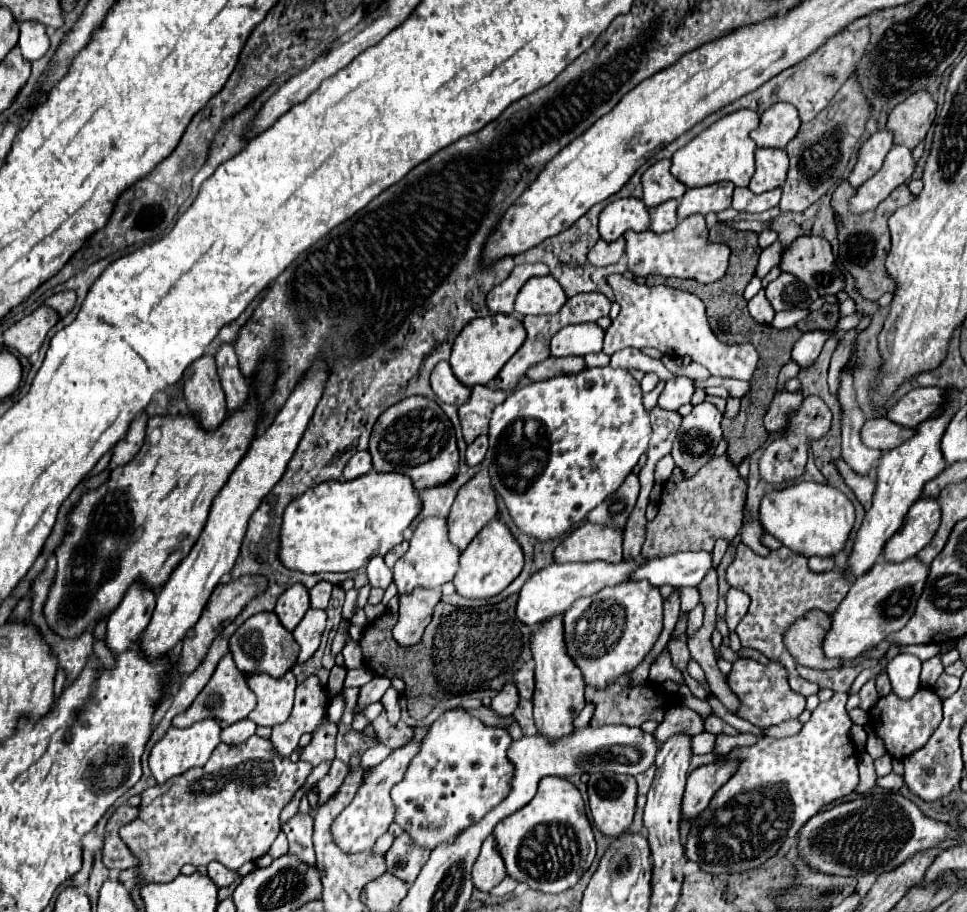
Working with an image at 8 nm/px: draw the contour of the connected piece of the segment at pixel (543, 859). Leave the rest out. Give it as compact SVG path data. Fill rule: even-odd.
M542 777L538 793L534 799L524 805L518 813L512 813L510 817L504 817L494 827L494 839L498 843L500 855L506 863L506 871L512 879L526 883L534 891L542 893L562 893L578 883L582 873L590 867L594 855L596 855L596 843L592 835L592 825L586 817L584 801L580 791L564 777Z

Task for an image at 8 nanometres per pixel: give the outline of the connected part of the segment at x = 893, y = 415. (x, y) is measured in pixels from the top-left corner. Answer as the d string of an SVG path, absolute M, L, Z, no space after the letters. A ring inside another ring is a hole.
M918 387L908 391L894 407L888 409L886 417L902 427L914 429L918 423L938 413L944 399L944 391L940 387Z

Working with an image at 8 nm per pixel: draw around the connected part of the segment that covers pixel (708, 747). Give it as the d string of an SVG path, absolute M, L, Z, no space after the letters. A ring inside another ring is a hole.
M700 733L700 735L694 735L692 737L692 753L698 755L698 753L710 753L714 749L714 741L716 741L716 735L714 733Z

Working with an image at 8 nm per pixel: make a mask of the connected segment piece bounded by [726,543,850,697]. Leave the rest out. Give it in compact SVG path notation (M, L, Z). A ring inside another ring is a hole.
M740 543L736 549L736 557L726 573L730 587L742 589L752 599L748 613L736 627L742 647L758 649L769 660L780 662L790 677L790 687L804 697L816 695L818 685L798 675L797 664L782 643L782 633L790 623L794 623L798 617L802 617L810 609L822 609L826 613L832 613L850 589L850 581L840 569L832 569L828 573L812 573L806 561L808 559L804 555L796 555L786 547L770 551L766 557L762 557L762 555L756 555L752 549L748 549L744 543Z

